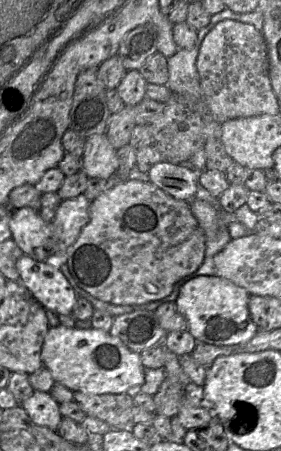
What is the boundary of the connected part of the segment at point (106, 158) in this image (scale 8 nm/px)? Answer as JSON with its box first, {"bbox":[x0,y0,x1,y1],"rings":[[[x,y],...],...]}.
{"bbox":[82,133,119,178],"rings":[[[94,133],[85,142],[82,171],[89,178],[108,178],[119,168],[117,150],[105,133]]]}

